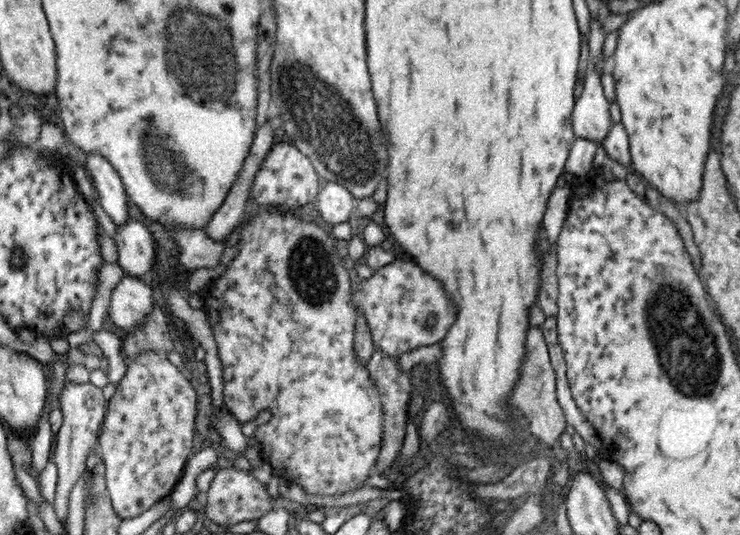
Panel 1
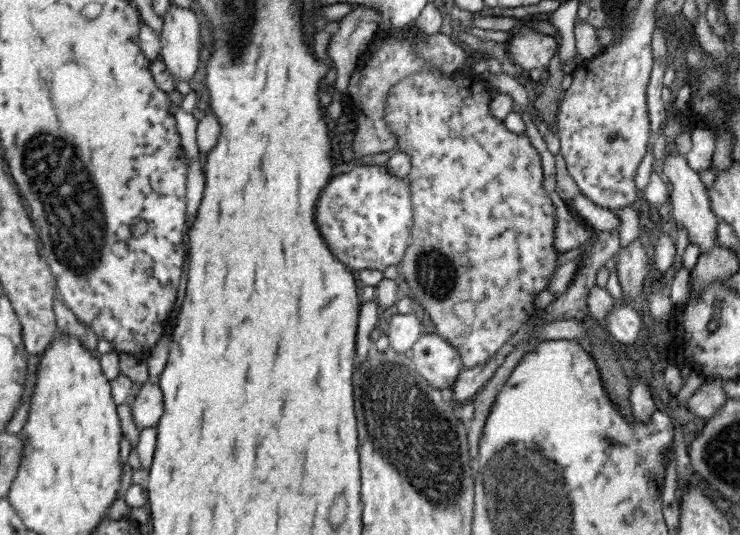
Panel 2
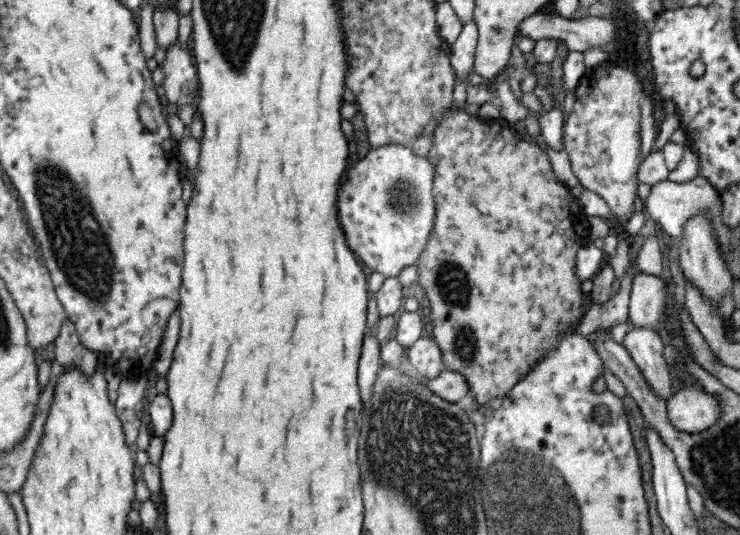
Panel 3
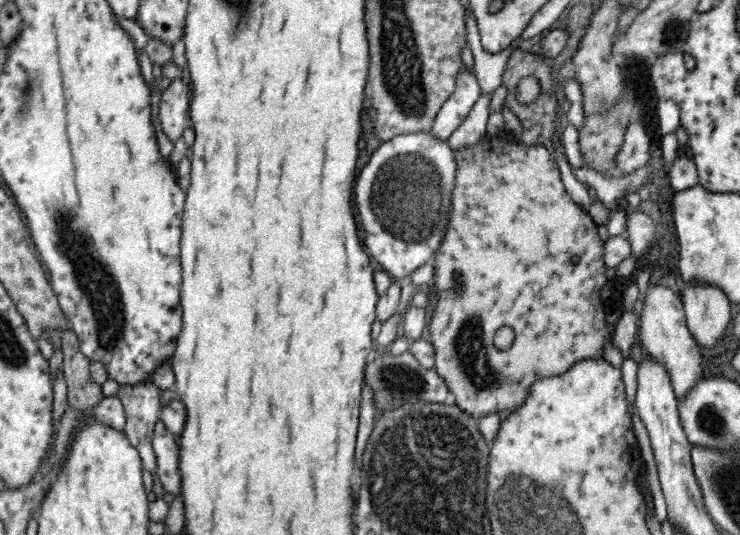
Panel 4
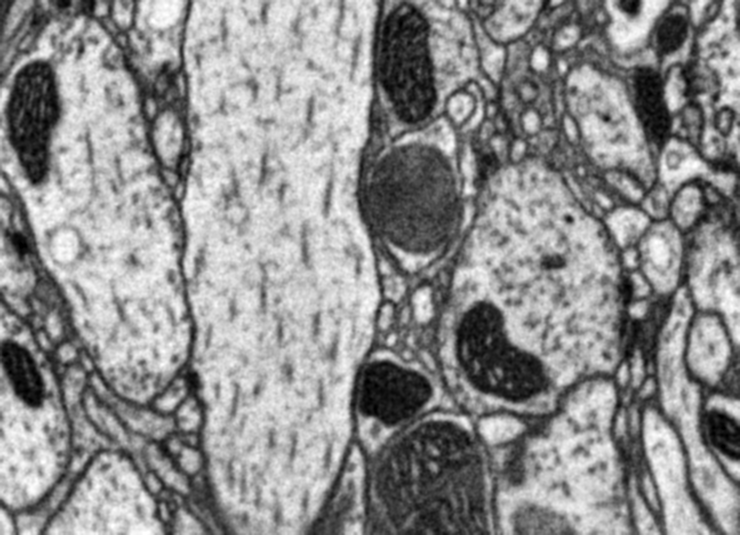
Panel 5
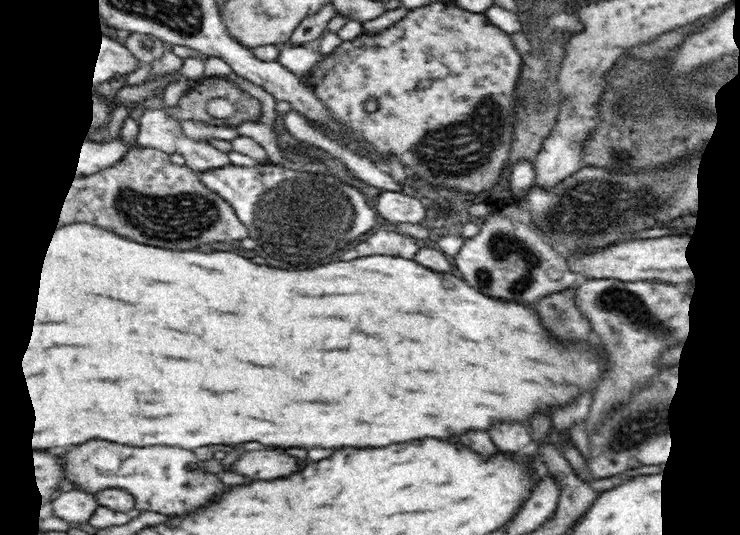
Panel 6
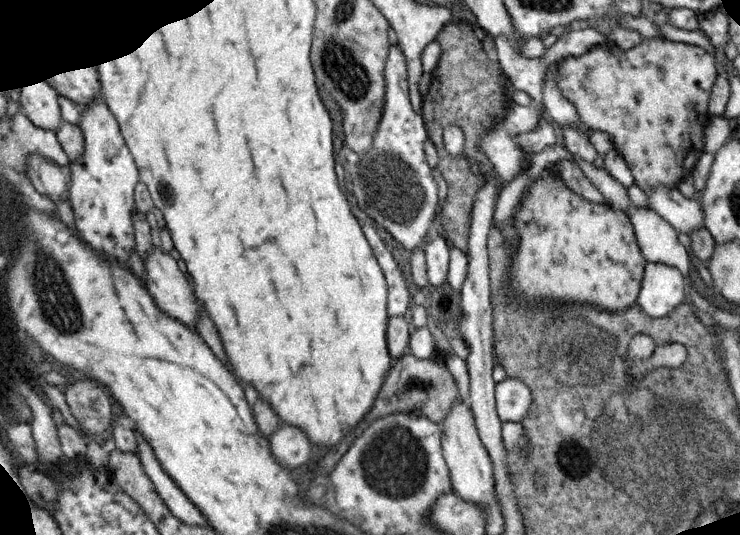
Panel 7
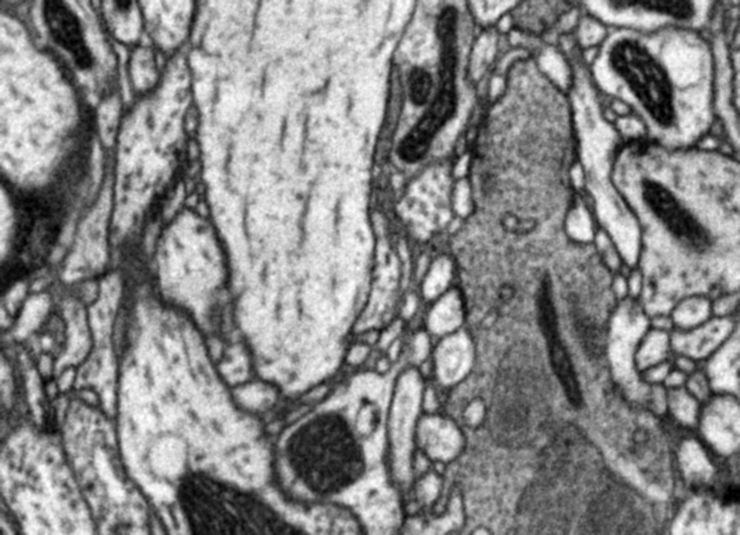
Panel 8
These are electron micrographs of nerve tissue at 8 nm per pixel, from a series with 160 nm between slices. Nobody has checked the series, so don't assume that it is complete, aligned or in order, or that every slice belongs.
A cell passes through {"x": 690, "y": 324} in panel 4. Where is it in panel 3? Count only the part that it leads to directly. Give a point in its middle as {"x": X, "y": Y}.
{"x": 701, "y": 263}

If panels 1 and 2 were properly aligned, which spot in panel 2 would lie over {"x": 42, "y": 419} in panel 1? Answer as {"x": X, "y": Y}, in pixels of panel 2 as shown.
{"x": 709, "y": 142}

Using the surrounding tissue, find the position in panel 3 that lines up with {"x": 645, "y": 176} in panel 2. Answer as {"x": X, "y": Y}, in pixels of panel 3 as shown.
{"x": 645, "y": 176}

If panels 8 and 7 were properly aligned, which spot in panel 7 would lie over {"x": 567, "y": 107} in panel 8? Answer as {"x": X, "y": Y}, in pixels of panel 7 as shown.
{"x": 499, "y": 48}

